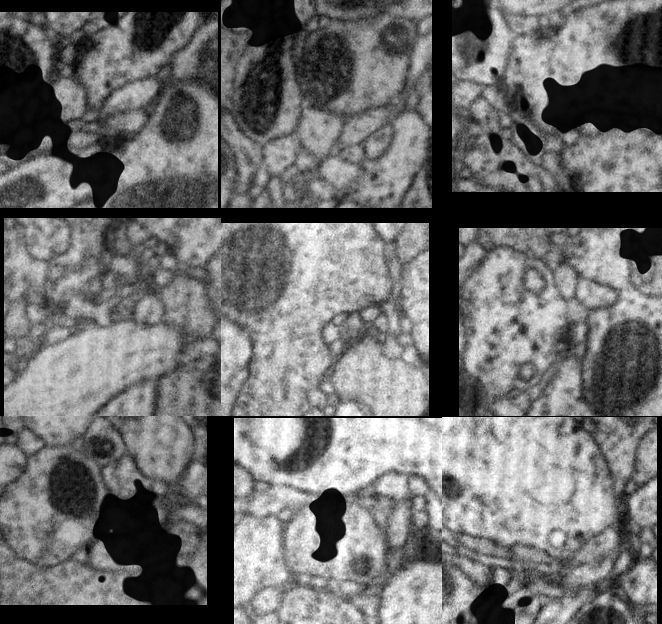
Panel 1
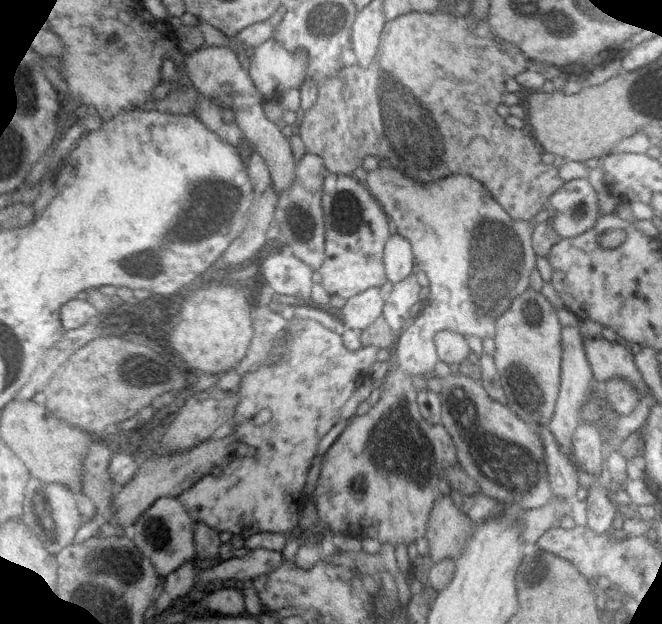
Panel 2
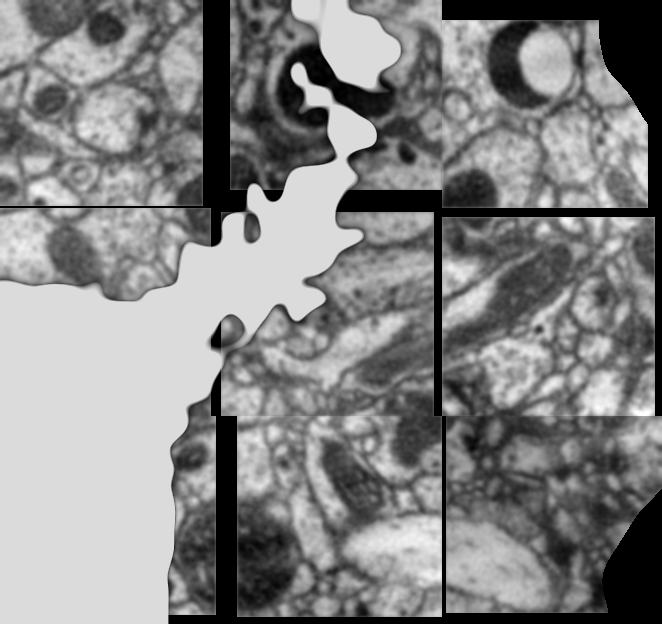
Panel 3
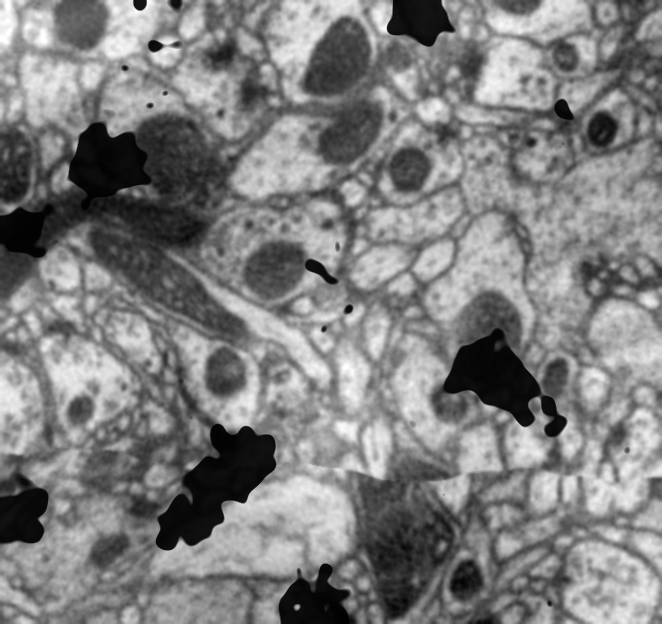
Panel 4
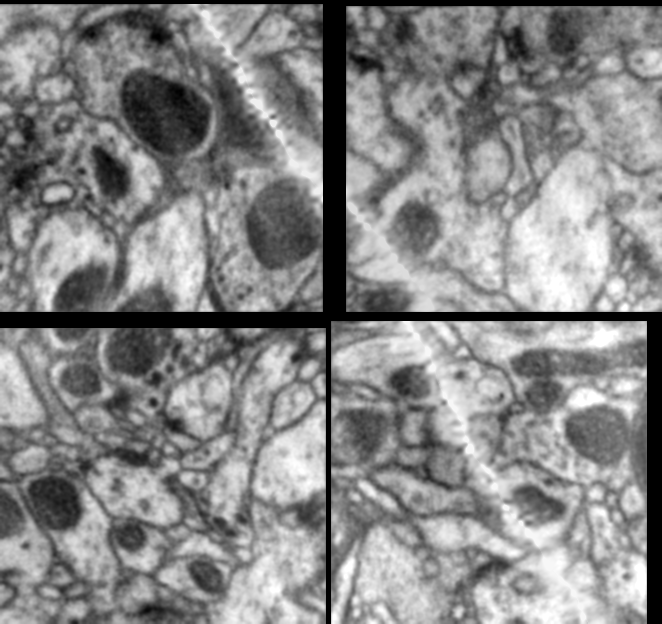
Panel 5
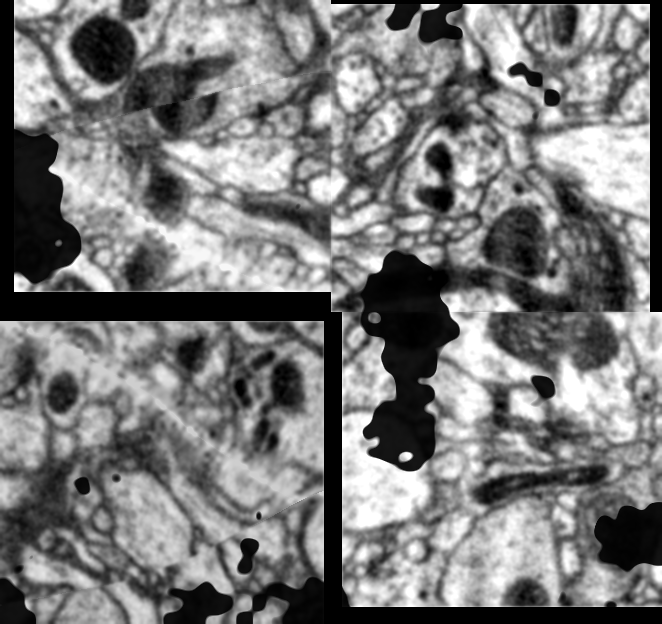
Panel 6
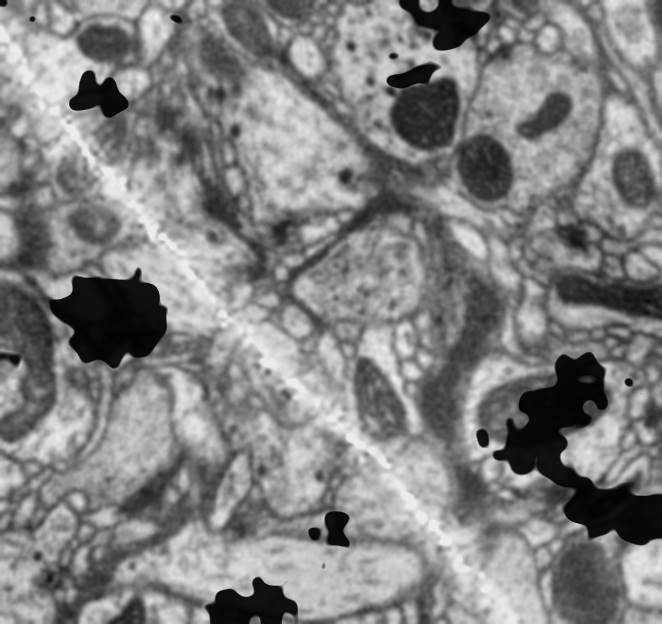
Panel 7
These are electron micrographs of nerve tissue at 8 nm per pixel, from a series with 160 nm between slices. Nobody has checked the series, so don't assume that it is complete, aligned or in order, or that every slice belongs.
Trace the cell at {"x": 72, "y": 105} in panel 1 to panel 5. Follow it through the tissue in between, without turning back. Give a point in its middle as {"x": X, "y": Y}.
{"x": 224, "y": 507}

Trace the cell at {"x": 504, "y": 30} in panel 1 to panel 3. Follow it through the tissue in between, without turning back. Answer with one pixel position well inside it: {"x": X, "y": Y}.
{"x": 593, "y": 303}

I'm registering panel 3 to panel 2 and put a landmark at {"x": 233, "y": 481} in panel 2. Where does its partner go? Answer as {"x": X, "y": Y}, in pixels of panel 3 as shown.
{"x": 507, "y": 332}

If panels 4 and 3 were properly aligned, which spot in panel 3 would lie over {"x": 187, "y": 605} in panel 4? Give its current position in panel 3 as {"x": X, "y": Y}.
{"x": 472, "y": 606}

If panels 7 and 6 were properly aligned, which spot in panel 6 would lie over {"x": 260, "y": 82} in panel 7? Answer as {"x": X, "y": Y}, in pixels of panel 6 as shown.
{"x": 262, "y": 337}

